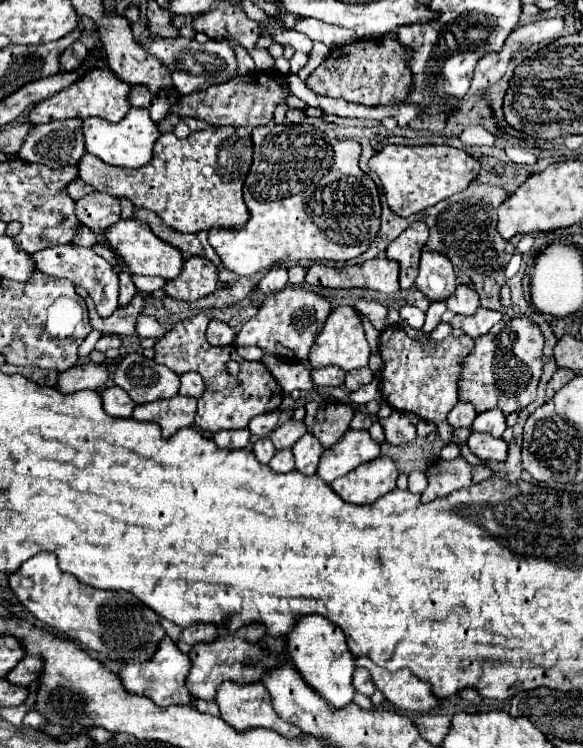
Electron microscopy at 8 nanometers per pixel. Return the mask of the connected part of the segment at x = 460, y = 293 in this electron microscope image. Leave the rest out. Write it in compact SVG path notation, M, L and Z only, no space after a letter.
M456 286L456 292L446 300L448 310L456 314L474 314L480 308L480 300L476 290L470 286Z

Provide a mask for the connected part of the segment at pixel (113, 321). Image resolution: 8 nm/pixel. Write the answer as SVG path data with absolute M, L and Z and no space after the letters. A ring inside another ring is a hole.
M136 294L132 302L126 308L118 308L112 316L108 318L98 318L94 302L90 298L85 298L90 324L94 330L100 330L102 334L120 334L120 336L132 336L136 334L136 318L144 308L142 294Z

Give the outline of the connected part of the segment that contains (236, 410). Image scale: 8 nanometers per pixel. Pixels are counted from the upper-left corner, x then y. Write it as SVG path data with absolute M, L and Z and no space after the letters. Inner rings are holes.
M204 314L190 316L176 322L154 346L154 360L168 366L176 374L198 372L206 384L204 396L198 400L198 412L194 426L202 432L216 434L220 430L246 428L248 422L258 416L276 410L282 404L282 390L274 382L272 374L262 362L248 362L236 354L232 346L210 346L206 340L208 318ZM236 360L240 364L240 374L232 378L226 374L226 362Z

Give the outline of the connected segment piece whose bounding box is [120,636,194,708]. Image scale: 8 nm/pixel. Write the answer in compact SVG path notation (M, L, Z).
M166 636L164 642L160 642L160 650L156 650L156 654L150 662L130 664L120 672L120 676L122 676L124 688L128 692L138 694L138 696L146 696L152 702L156 702L160 708L168 708L172 704L182 704L182 706L192 706L194 708L194 702L192 702L194 696L186 688L186 678L188 678L190 666L192 666L190 658L186 654L182 654L176 648L176 644Z

